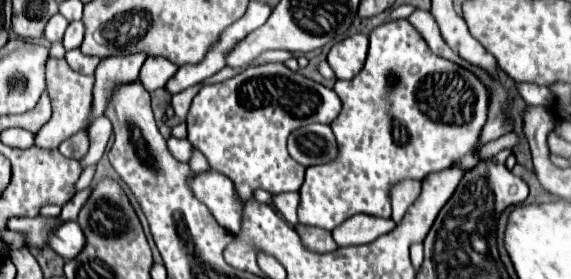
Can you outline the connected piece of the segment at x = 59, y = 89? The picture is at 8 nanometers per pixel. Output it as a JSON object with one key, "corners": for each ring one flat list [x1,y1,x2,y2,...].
{"corners":[[48,58,46,62,46,84,48,94,52,98,52,118,38,130,34,144,46,150,56,150,62,140,76,134,88,122,90,108,92,108,92,84,94,76,84,76,74,72,64,58]]}

